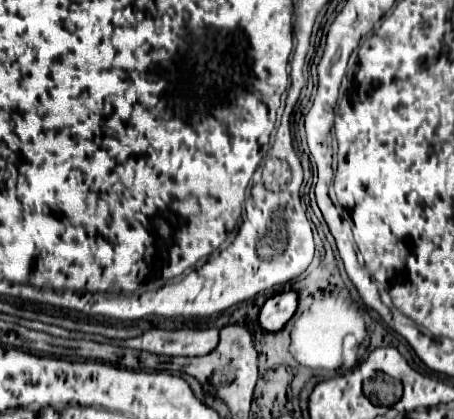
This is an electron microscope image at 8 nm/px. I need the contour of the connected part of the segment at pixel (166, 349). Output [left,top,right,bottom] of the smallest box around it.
[113,328,219,356]

